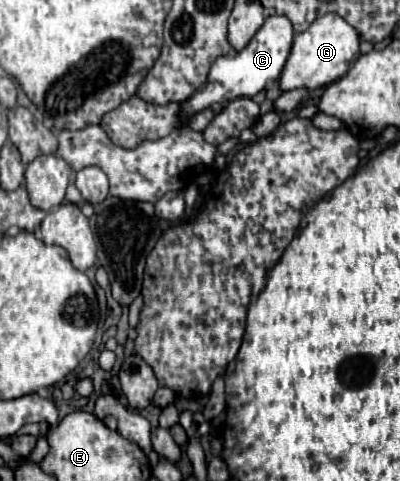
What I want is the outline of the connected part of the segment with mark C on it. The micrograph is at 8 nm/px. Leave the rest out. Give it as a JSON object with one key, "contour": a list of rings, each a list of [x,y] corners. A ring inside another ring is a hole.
{"contour":[[[269,16],[265,20],[265,24],[257,30],[257,34],[251,38],[251,42],[243,50],[239,50],[235,54],[221,56],[219,60],[215,60],[211,64],[205,86],[201,86],[183,104],[183,122],[189,120],[191,114],[195,114],[195,112],[199,112],[203,108],[209,108],[211,104],[225,104],[225,102],[229,102],[233,98],[239,98],[239,96],[253,98],[255,94],[259,94],[267,86],[267,82],[279,80],[279,76],[281,76],[281,72],[285,68],[285,62],[287,62],[287,58],[291,54],[293,36],[295,36],[293,26],[285,16]]]}

